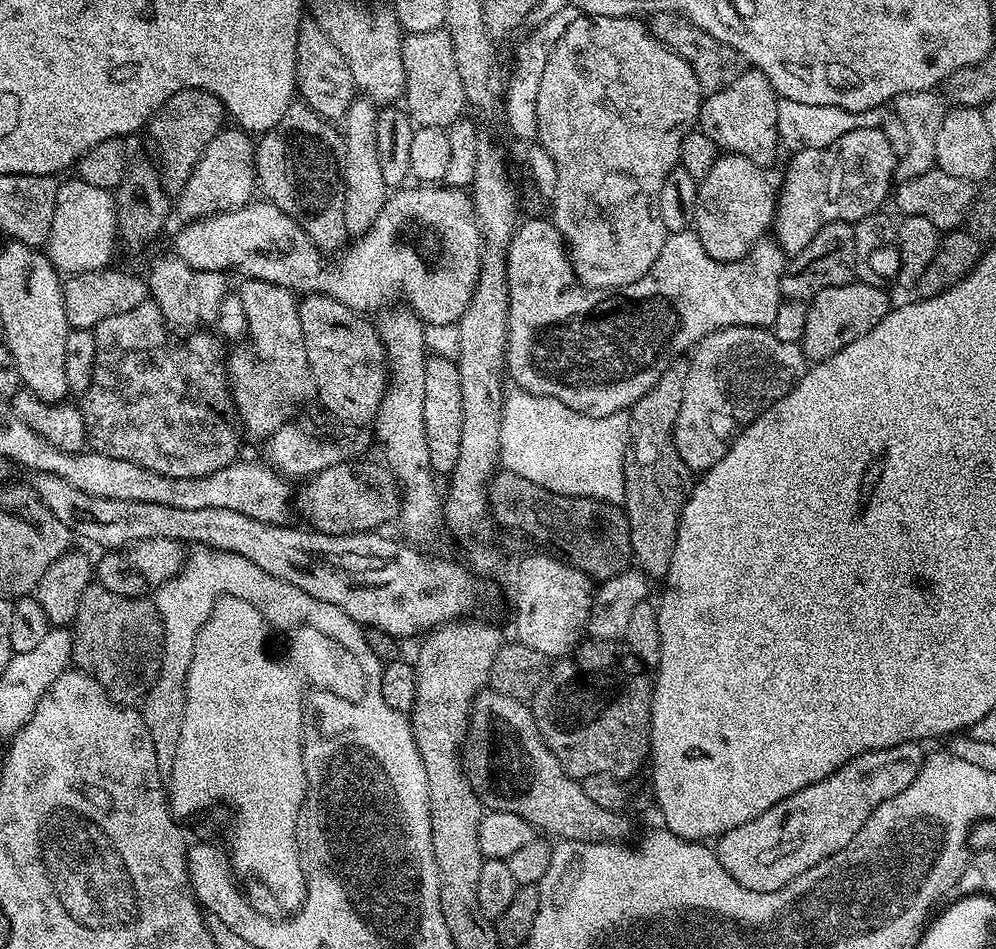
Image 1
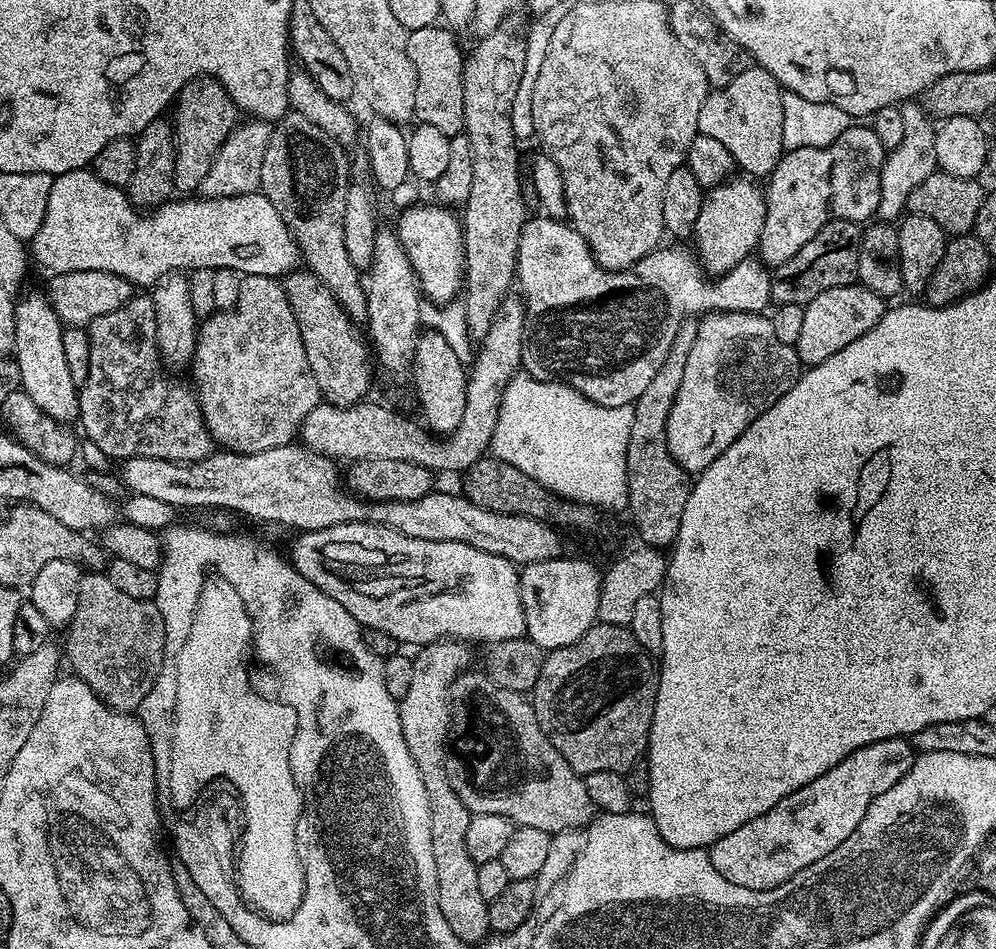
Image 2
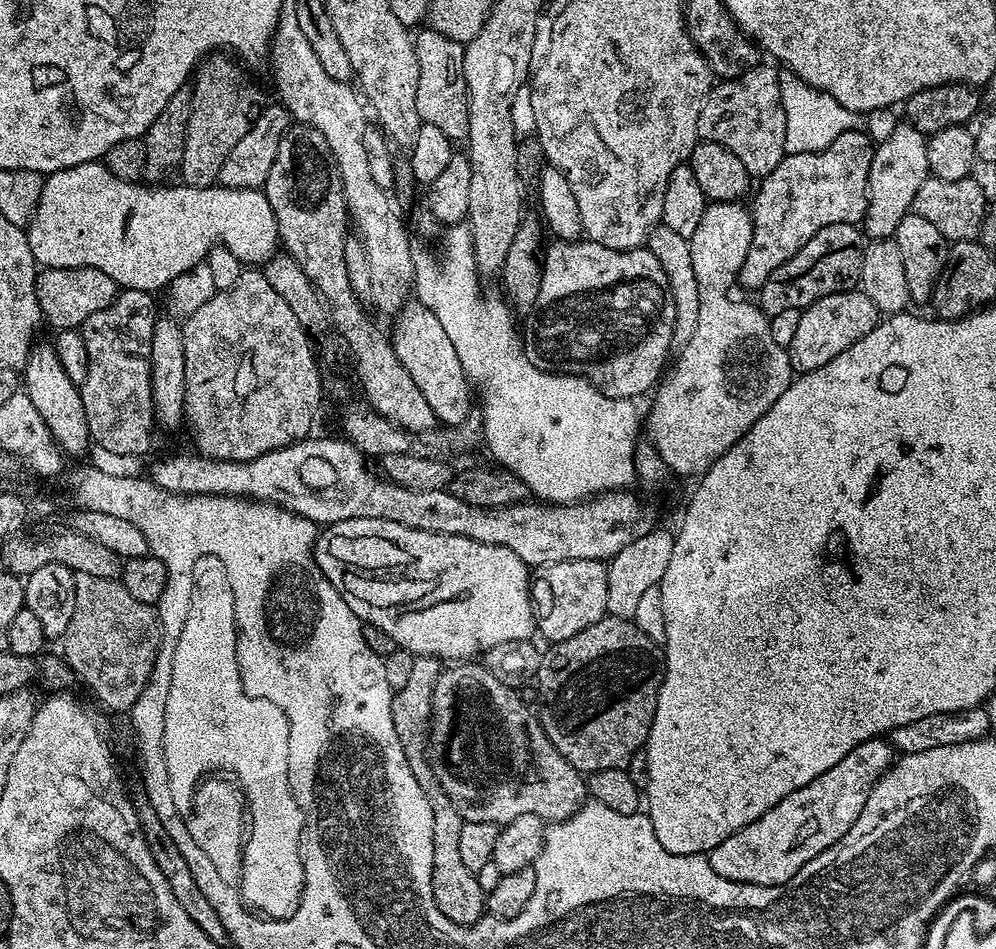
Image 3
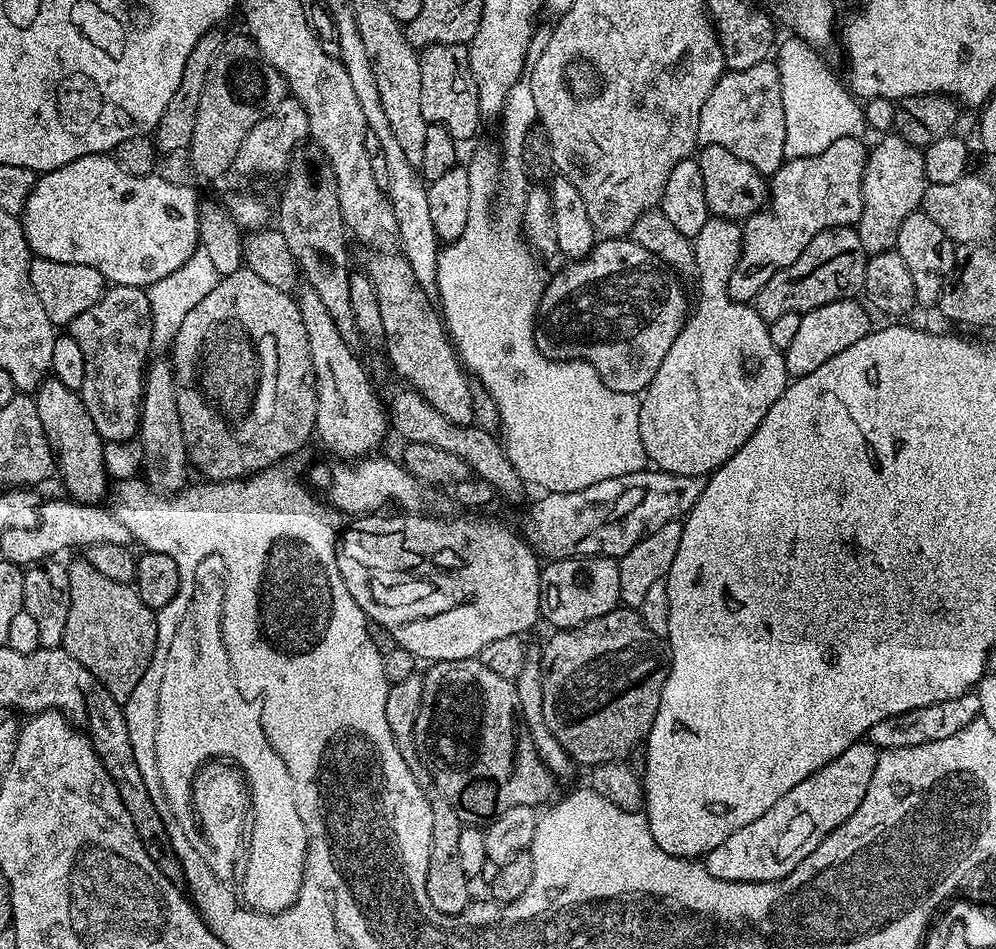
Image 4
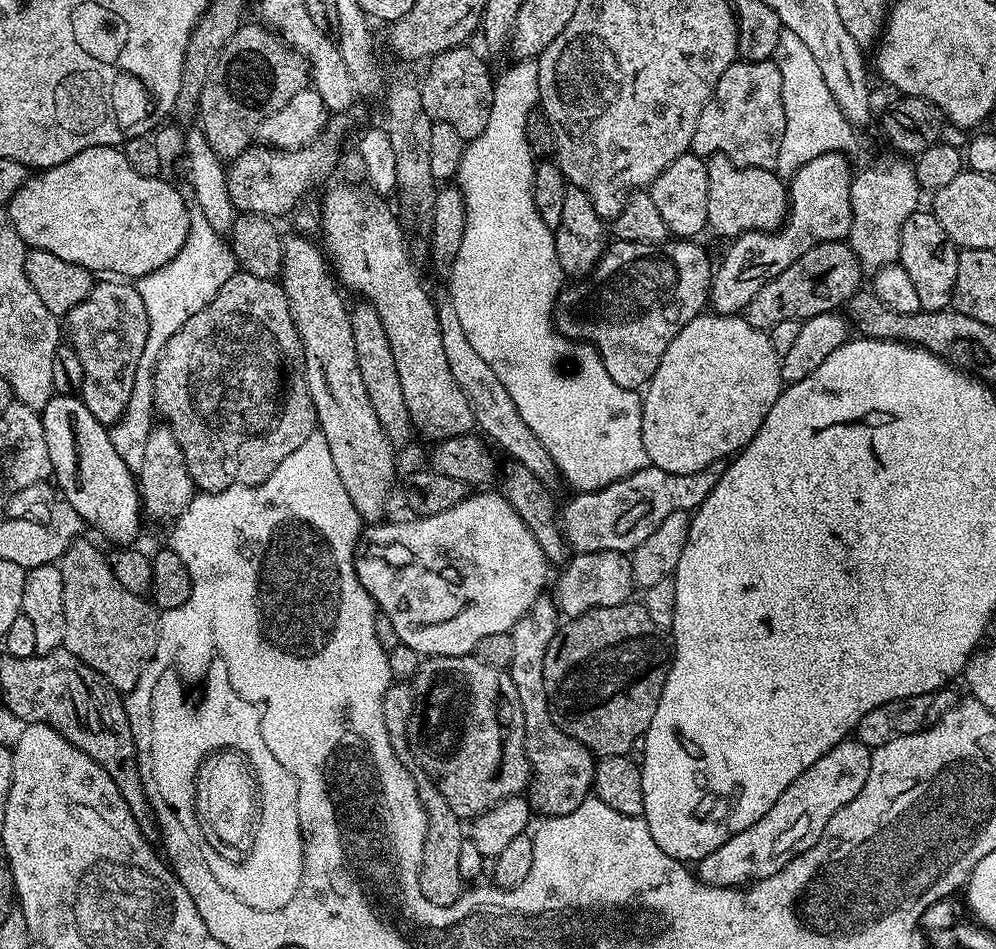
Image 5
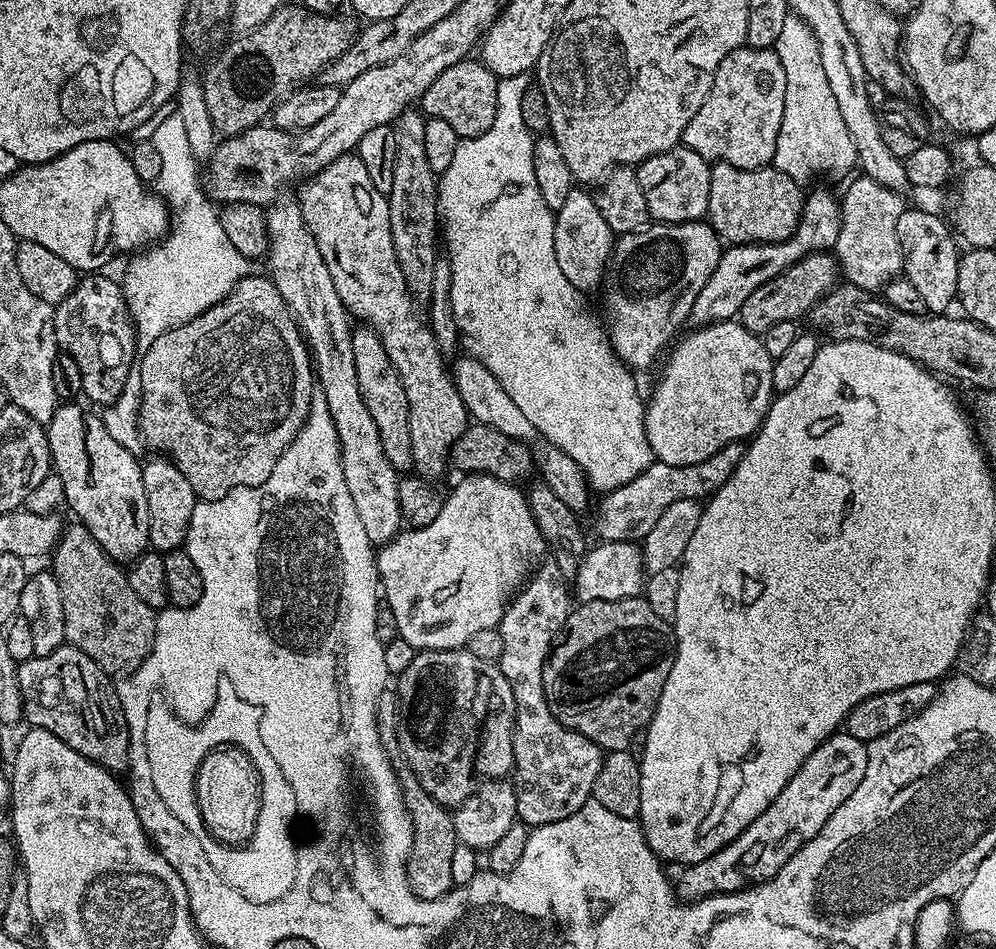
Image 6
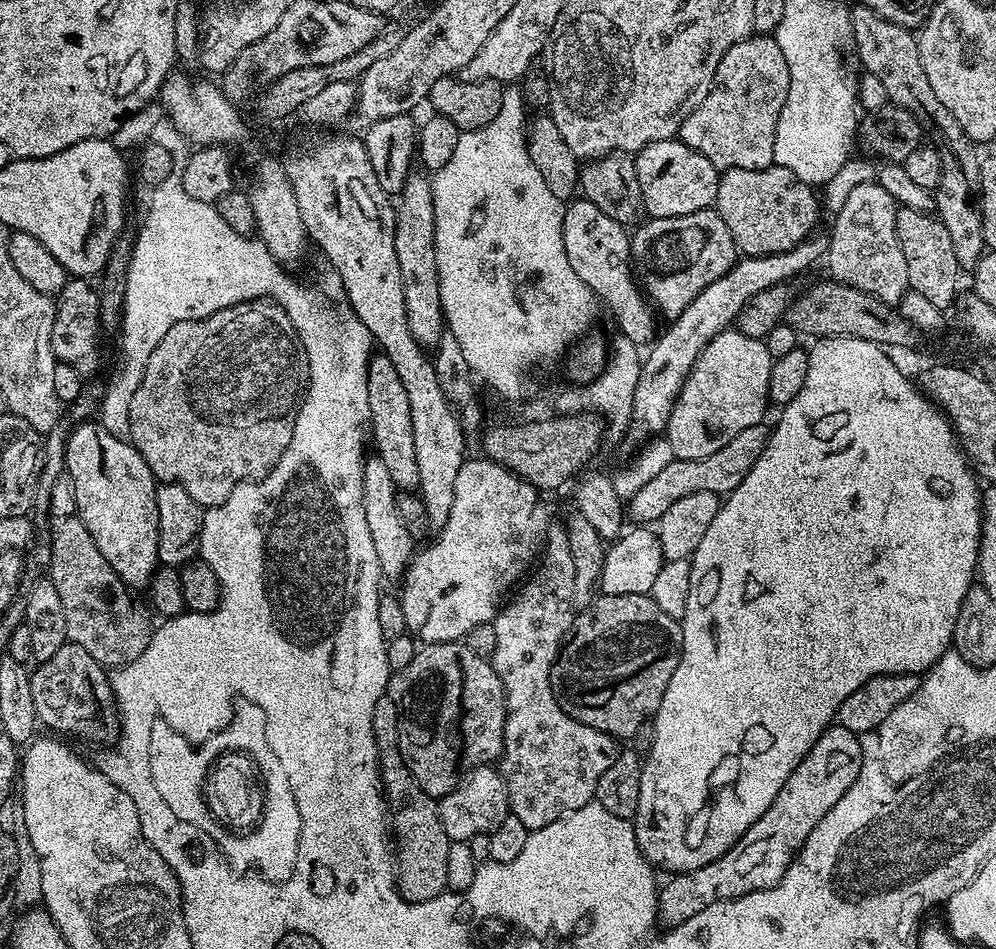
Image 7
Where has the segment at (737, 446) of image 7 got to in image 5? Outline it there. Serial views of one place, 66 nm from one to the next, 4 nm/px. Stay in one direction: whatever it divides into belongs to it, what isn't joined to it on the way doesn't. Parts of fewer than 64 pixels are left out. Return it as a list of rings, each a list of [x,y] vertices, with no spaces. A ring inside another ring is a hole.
[[[718,463],[698,470],[694,474],[670,474],[661,468],[649,466],[593,492],[576,492],[565,504],[563,501],[558,512],[558,523],[563,543],[568,548],[572,547],[571,551],[576,554],[581,552],[630,554],[638,546],[642,546],[642,542],[646,542],[646,538],[650,538],[650,534],[654,534],[654,530],[658,530],[658,526],[662,526],[662,518],[675,512],[691,513],[699,508],[701,502],[710,494],[710,490],[714,490],[714,486],[724,469],[725,465]]]

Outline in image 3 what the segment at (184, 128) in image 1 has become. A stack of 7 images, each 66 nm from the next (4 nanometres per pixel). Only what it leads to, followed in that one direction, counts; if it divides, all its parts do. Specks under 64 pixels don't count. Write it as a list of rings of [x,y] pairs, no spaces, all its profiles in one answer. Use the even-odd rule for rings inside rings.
[[[228,54],[209,55],[197,67],[190,84],[190,126],[186,126],[186,146],[178,169],[179,179],[189,188],[210,188],[219,181],[222,162],[226,162],[230,150],[250,130],[265,103],[259,86],[248,80],[247,74],[231,58]]]

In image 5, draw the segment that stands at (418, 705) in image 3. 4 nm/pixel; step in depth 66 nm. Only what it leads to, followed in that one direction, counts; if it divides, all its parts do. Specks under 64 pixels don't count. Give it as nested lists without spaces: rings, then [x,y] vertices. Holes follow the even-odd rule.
[[[393,682],[382,698],[382,718],[386,726],[386,734],[390,734],[390,746],[394,746],[394,754],[402,766],[411,770],[424,807],[426,823],[424,826],[424,859],[420,869],[420,889],[425,898],[434,906],[442,910],[451,909],[460,893],[465,891],[466,881],[458,870],[459,852],[462,851],[462,842],[466,838],[466,828],[462,825],[462,817],[450,810],[450,802],[442,798],[438,786],[429,776],[417,766],[412,751],[408,749],[408,719],[412,713],[412,689],[407,683]]]

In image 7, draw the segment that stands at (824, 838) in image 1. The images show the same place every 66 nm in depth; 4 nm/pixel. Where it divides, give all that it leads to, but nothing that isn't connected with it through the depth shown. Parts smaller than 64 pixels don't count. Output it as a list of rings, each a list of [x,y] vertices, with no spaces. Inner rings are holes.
[[[833,723],[810,746],[806,758],[794,766],[790,778],[782,782],[778,798],[770,802],[770,810],[742,834],[742,838],[722,858],[710,862],[693,872],[675,873],[660,888],[656,904],[660,907],[660,920],[669,929],[694,918],[698,910],[715,906],[719,900],[733,900],[747,892],[757,892],[775,886],[786,874],[790,862],[803,848],[810,830],[826,818],[830,806],[854,786],[862,770],[862,746],[857,733]]]

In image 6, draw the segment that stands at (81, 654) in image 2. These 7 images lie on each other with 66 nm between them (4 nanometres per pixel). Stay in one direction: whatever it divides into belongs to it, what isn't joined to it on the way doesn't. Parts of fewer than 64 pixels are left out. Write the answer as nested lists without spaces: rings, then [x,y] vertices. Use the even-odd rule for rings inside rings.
[[[72,522],[69,528],[67,525],[63,529],[51,553],[51,560],[52,572],[56,575],[54,587],[62,590],[62,614],[66,622],[65,641],[94,659],[99,668],[109,675],[131,675],[132,670],[148,657],[153,648],[157,609],[146,606],[146,602],[142,602],[142,598],[138,598],[138,594],[130,590],[127,571],[117,561],[111,560],[106,550],[102,550],[102,546],[98,546],[94,534],[90,534],[90,530],[86,530],[84,524]]]

